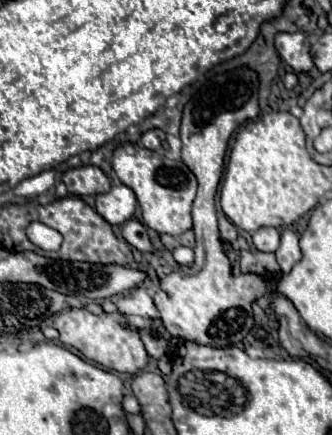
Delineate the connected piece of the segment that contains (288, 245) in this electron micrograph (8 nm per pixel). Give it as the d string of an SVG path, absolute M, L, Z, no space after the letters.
M283 231L281 233L281 245L279 249L275 251L277 255L277 261L281 265L281 271L283 273L289 273L293 269L293 265L297 261L301 261L301 249L299 249L299 239L293 231Z

